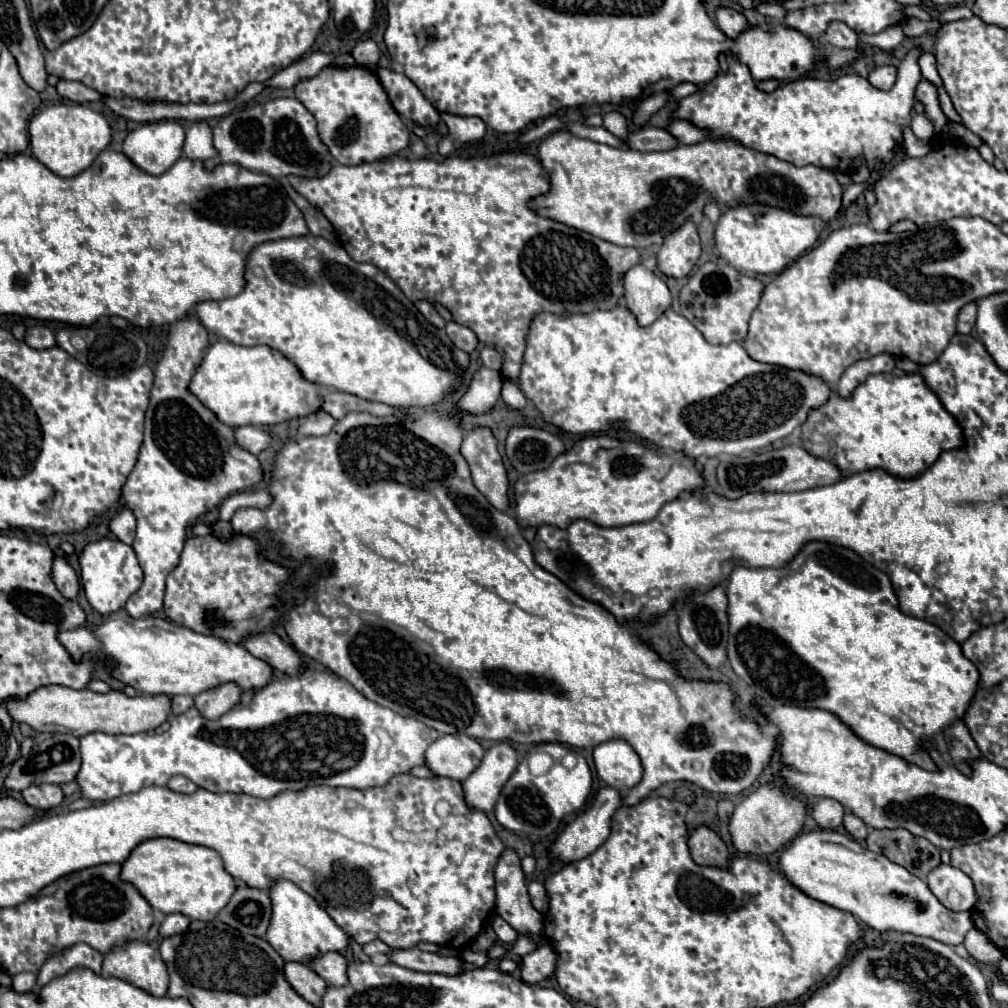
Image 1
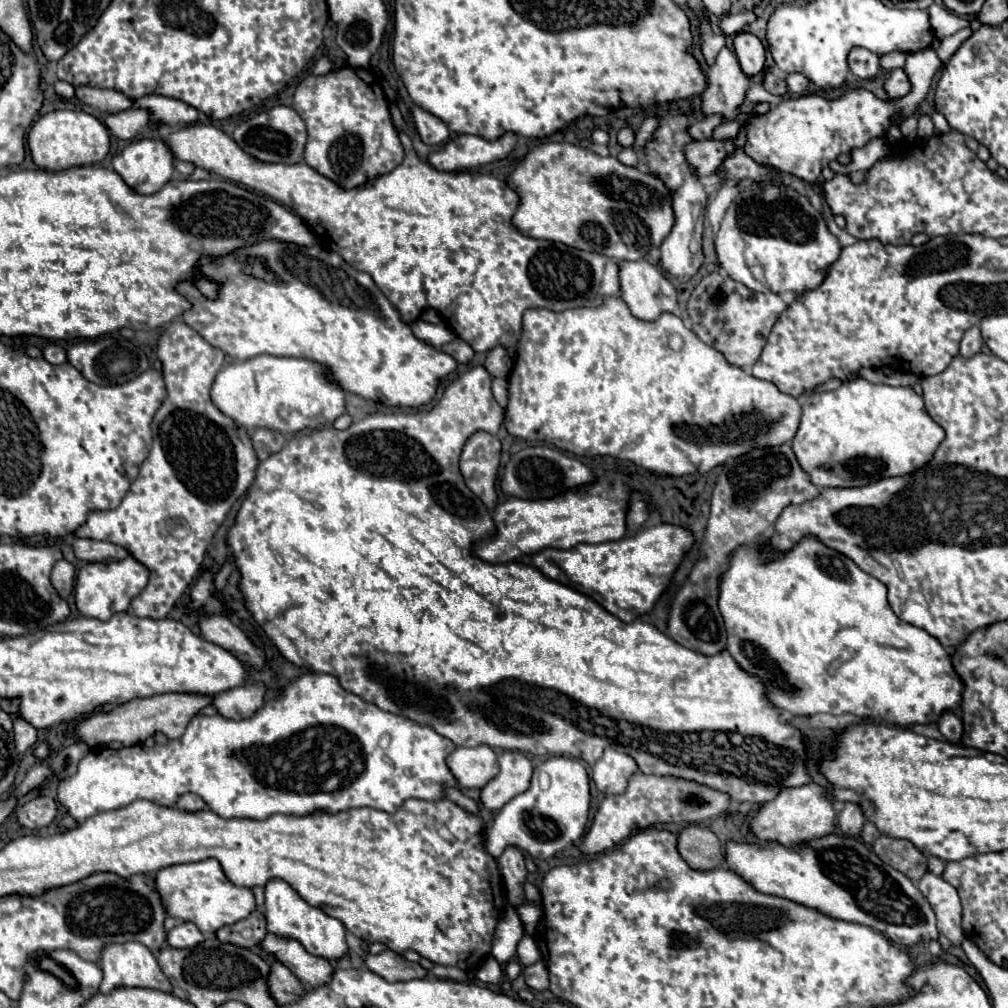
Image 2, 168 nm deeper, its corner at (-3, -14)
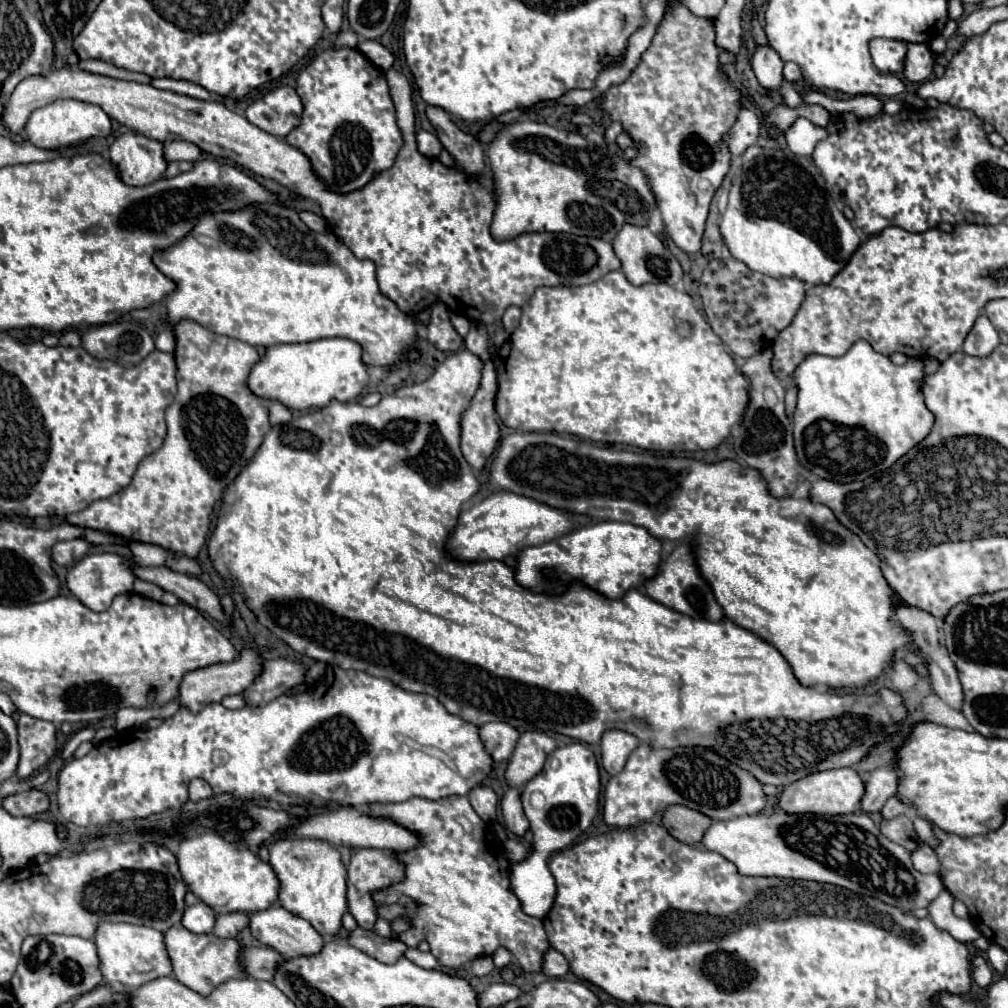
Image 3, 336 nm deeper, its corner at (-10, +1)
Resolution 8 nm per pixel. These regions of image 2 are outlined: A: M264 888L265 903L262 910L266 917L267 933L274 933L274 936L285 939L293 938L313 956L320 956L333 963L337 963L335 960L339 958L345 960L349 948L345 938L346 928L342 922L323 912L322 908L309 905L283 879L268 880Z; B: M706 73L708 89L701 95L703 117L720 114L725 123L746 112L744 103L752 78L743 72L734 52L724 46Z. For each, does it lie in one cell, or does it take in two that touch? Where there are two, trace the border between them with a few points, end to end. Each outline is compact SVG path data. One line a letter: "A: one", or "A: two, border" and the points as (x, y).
A: one
B: one

